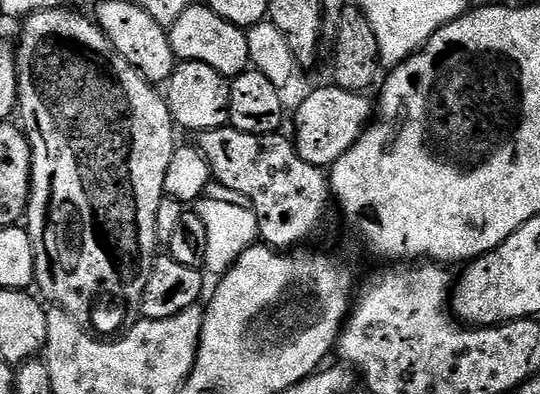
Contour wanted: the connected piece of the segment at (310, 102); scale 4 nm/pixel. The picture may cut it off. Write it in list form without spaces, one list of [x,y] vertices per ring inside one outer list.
[[[329,84],[320,86],[313,94],[304,98],[304,103],[296,110],[296,134],[294,133],[294,145],[298,156],[306,160],[306,164],[314,164],[321,168],[330,168],[348,149],[364,135],[374,118],[374,102],[368,99],[367,93],[355,94],[349,90],[343,90],[341,86]]]

